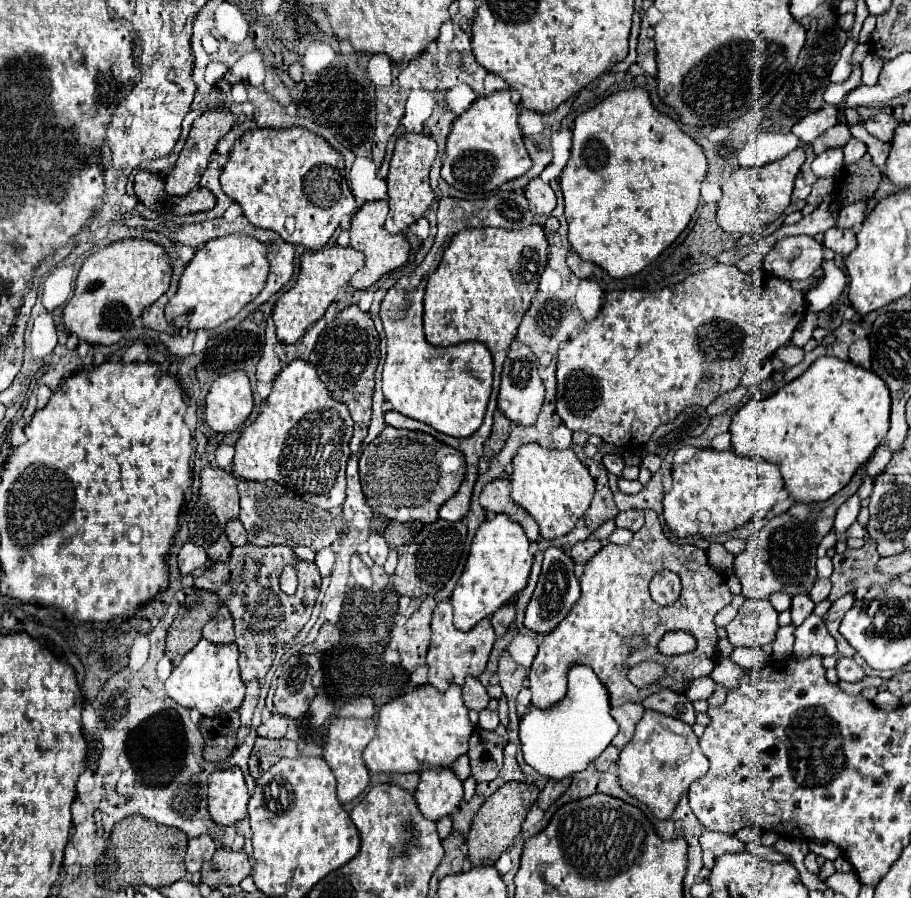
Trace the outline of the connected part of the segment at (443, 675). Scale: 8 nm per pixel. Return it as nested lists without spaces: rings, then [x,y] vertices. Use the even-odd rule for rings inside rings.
[[[443,600],[433,610],[431,620],[431,644],[427,652],[427,664],[429,664],[429,684],[433,684],[439,692],[445,692],[449,684],[463,684],[465,676],[479,676],[489,660],[491,648],[495,642],[495,632],[491,628],[491,622],[485,618],[479,624],[475,624],[469,632],[459,632],[453,626],[451,620],[451,602]]]

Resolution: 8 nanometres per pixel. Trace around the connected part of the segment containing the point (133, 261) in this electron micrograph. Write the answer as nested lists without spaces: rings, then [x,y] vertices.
[[[139,238],[113,242],[83,262],[73,298],[63,308],[63,326],[83,342],[103,346],[117,344],[123,334],[133,328],[141,312],[165,294],[169,280],[171,264],[163,246]]]

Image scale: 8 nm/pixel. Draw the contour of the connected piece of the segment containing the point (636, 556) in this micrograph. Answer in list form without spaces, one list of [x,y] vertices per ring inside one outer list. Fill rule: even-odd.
[[[649,510],[645,512],[645,524],[639,532],[635,532],[633,540],[629,544],[605,544],[587,564],[583,570],[583,576],[579,578],[581,582],[581,600],[577,600],[577,604],[573,604],[573,612],[569,612],[569,616],[557,626],[557,630],[547,632],[541,636],[541,644],[539,644],[539,652],[529,668],[529,688],[531,688],[531,704],[537,708],[549,708],[551,704],[555,704],[557,700],[561,700],[567,692],[567,670],[575,664],[585,664],[589,668],[593,668],[593,672],[599,676],[601,684],[609,690],[611,696],[611,704],[619,706],[623,702],[643,702],[645,696],[659,692],[661,688],[671,688],[677,692],[685,692],[685,688],[689,686],[689,682],[693,678],[699,676],[707,676],[711,674],[711,670],[715,668],[715,644],[717,644],[717,632],[715,632],[715,614],[725,608],[733,594],[727,586],[727,576],[723,572],[717,572],[709,560],[707,560],[707,552],[697,548],[695,544],[679,544],[675,540],[669,540],[663,532],[663,526],[659,522],[657,512]],[[659,570],[671,570],[675,574],[679,574],[683,590],[681,596],[669,604],[669,606],[659,606],[657,602],[651,600],[649,594],[649,582],[651,578],[659,572]],[[673,630],[683,630],[689,632],[695,640],[697,640],[697,648],[689,654],[681,654],[681,656],[665,656],[659,652],[657,642]],[[641,634],[647,638],[647,648],[645,650],[629,650],[629,638]],[[643,660],[653,660],[657,664],[661,664],[665,668],[663,678],[657,684],[649,684],[647,688],[637,688],[635,684],[629,682],[627,678],[627,670]]]

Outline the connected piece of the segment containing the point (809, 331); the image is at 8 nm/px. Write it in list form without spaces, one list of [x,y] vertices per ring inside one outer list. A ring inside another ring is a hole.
[[[806,311],[805,320],[801,322],[801,328],[797,328],[797,332],[793,334],[791,338],[791,344],[803,348],[805,342],[813,336],[813,330],[815,330],[815,320],[817,320],[817,314],[813,314],[811,311]]]

